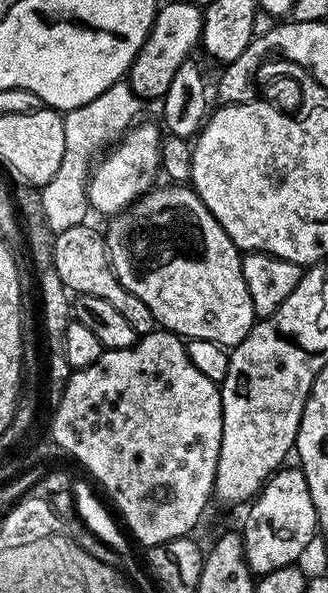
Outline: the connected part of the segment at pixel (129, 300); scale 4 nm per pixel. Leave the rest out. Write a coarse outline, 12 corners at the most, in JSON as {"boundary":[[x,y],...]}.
{"boundary":[[84,223],[54,235],[70,293],[103,298],[138,337],[157,319],[119,282],[104,235]]}

